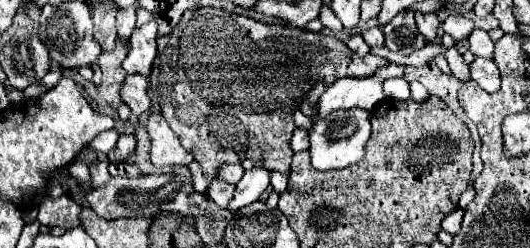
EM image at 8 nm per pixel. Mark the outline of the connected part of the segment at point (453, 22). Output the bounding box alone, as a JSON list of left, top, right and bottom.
[443,16,473,42]

